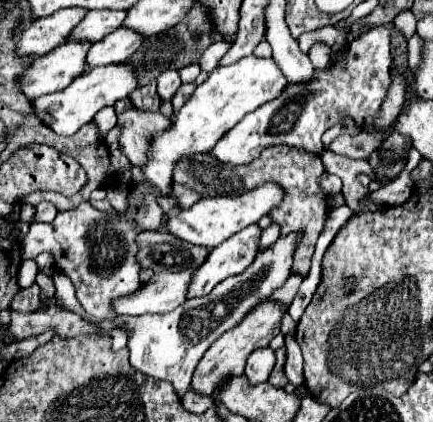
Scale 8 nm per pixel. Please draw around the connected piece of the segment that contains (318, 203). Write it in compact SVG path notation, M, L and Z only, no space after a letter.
M272 145L270 149L266 147L262 151L260 159L256 159L250 165L242 165L242 167L218 163L216 159L210 159L208 153L202 153L202 155L190 157L190 159L182 159L182 163L178 163L178 167L174 169L172 197L178 197L180 207L188 209L196 201L200 201L204 195L222 195L222 193L228 193L228 189L232 189L232 193L236 193L236 195L242 195L244 191L252 191L254 187L258 187L260 183L266 183L266 181L280 185L284 189L284 203L274 207L274 211L270 211L268 215L270 215L272 223L280 225L280 229L282 229L280 237L290 235L290 233L302 235L302 239L298 241L296 251L294 251L292 273L300 275L304 279L310 273L310 261L314 255L314 247L316 247L320 233L324 231L324 223L328 217L328 207L326 207L328 193L318 185L318 179L324 173L326 173L326 169L322 165L320 155L302 151L296 147L288 147L288 145Z

